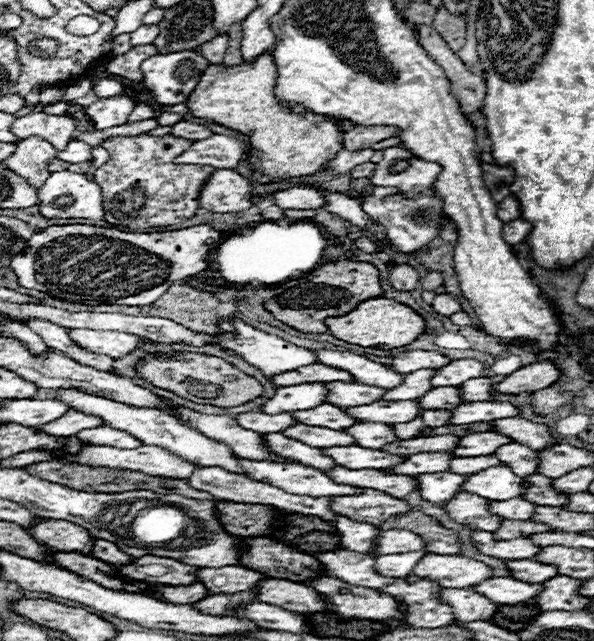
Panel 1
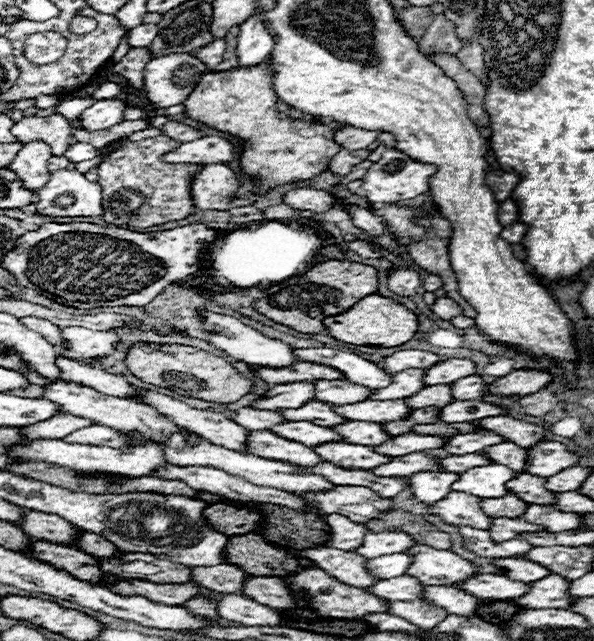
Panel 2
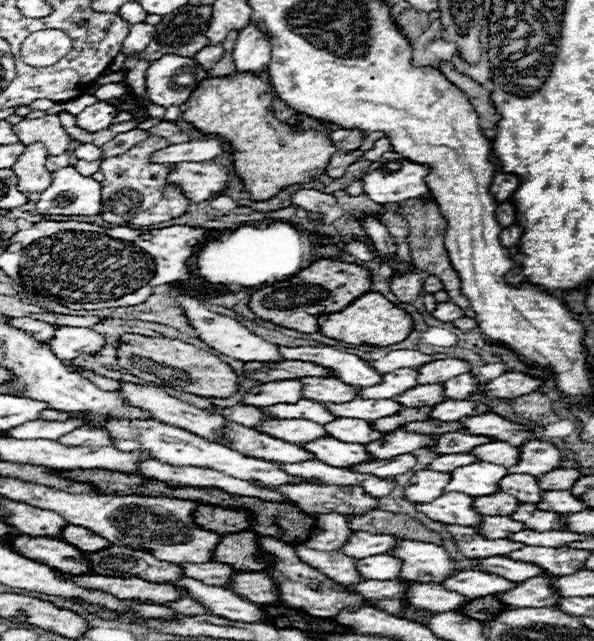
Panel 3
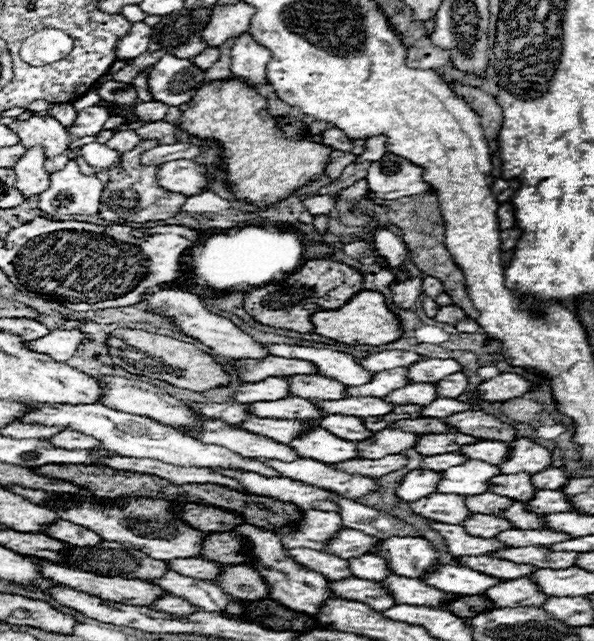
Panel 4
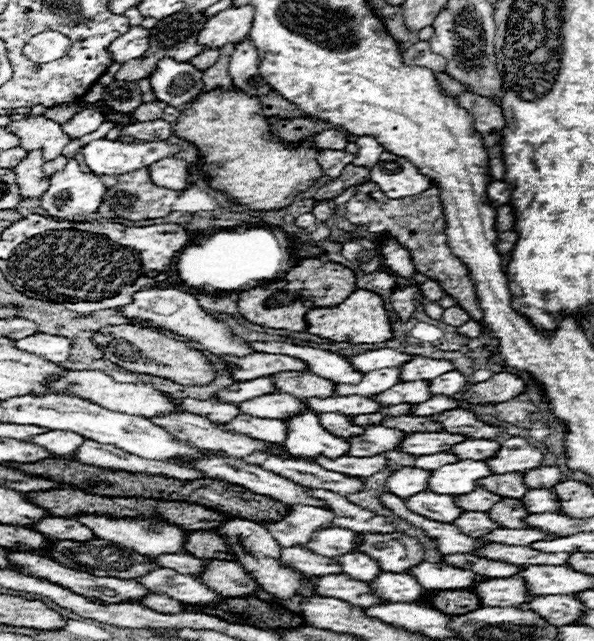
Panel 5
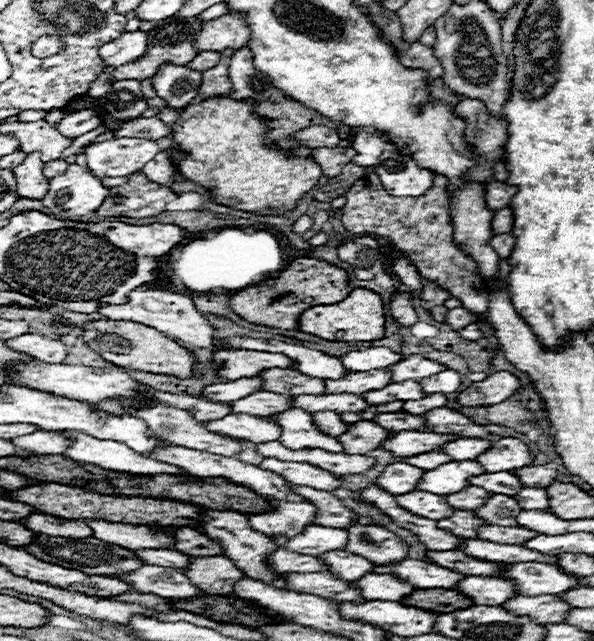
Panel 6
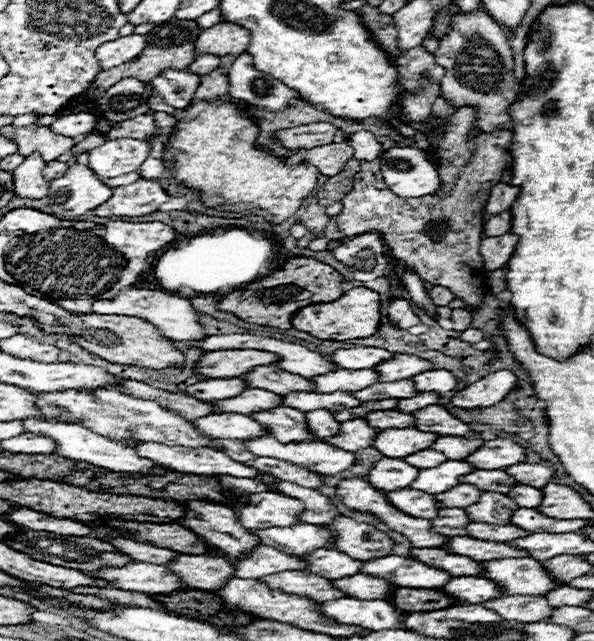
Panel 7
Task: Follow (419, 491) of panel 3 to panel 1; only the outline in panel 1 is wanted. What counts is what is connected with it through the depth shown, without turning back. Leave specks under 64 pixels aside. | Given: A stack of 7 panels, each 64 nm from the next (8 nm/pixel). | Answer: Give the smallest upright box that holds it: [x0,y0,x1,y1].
[416,474,466,504]

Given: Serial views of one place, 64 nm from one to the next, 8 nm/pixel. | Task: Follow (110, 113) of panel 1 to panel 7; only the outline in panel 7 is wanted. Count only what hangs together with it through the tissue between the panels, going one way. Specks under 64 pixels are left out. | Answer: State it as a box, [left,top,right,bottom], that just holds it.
[52,112,96,138]

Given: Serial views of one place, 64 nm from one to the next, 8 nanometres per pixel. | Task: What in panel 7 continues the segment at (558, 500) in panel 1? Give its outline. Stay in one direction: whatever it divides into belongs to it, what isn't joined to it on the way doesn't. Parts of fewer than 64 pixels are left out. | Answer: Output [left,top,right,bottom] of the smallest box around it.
[460,470,518,494]

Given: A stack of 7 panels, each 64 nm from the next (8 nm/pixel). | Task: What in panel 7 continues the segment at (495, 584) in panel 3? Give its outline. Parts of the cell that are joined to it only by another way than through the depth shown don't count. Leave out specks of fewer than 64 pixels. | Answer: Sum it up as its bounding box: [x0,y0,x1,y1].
[360,556,452,588]

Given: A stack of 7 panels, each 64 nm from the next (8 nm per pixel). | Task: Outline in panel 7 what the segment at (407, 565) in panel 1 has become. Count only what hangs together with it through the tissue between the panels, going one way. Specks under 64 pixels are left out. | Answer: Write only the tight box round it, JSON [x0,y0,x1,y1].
[302,548,364,580]

